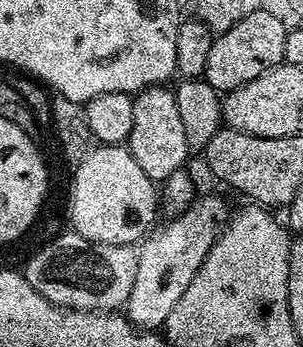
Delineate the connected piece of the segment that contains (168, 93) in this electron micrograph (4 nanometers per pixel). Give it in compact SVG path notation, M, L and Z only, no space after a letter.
M148 85L134 94L133 131L129 131L125 147L137 159L141 171L149 175L149 179L162 183L177 169L186 166L189 146L185 139L185 123L181 123L181 111L177 107L174 92L163 85Z

